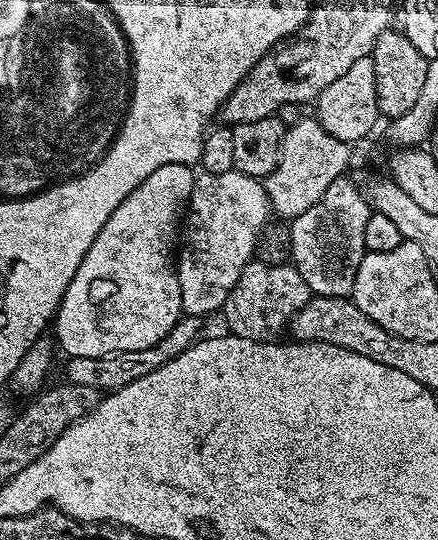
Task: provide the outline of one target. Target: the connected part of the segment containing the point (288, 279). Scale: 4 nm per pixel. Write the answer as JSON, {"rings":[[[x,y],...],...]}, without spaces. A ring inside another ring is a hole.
{"rings":[[[252,259],[250,264],[241,270],[241,278],[237,278],[237,286],[233,286],[227,300],[223,303],[221,316],[227,319],[226,331],[233,336],[271,342],[279,331],[286,329],[291,320],[311,301],[312,293],[301,278],[301,274],[290,263],[266,264]]]}

